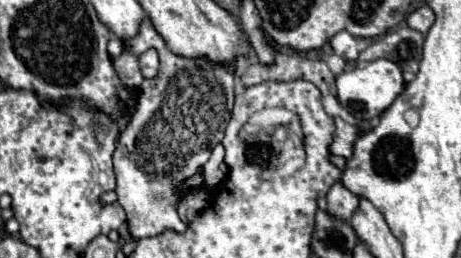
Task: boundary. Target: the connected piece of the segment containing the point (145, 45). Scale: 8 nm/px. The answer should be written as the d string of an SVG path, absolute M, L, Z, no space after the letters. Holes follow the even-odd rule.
M144 18L138 34L124 42L124 50L140 56L150 48L160 54L156 94L138 94L138 112L120 134L114 152L118 202L128 214L130 236L138 240L158 236L166 230L186 232L186 224L176 212L180 196L174 188L206 164L212 148L224 138L234 106L234 74L226 64L174 54L150 20ZM170 80L172 94L164 94Z

